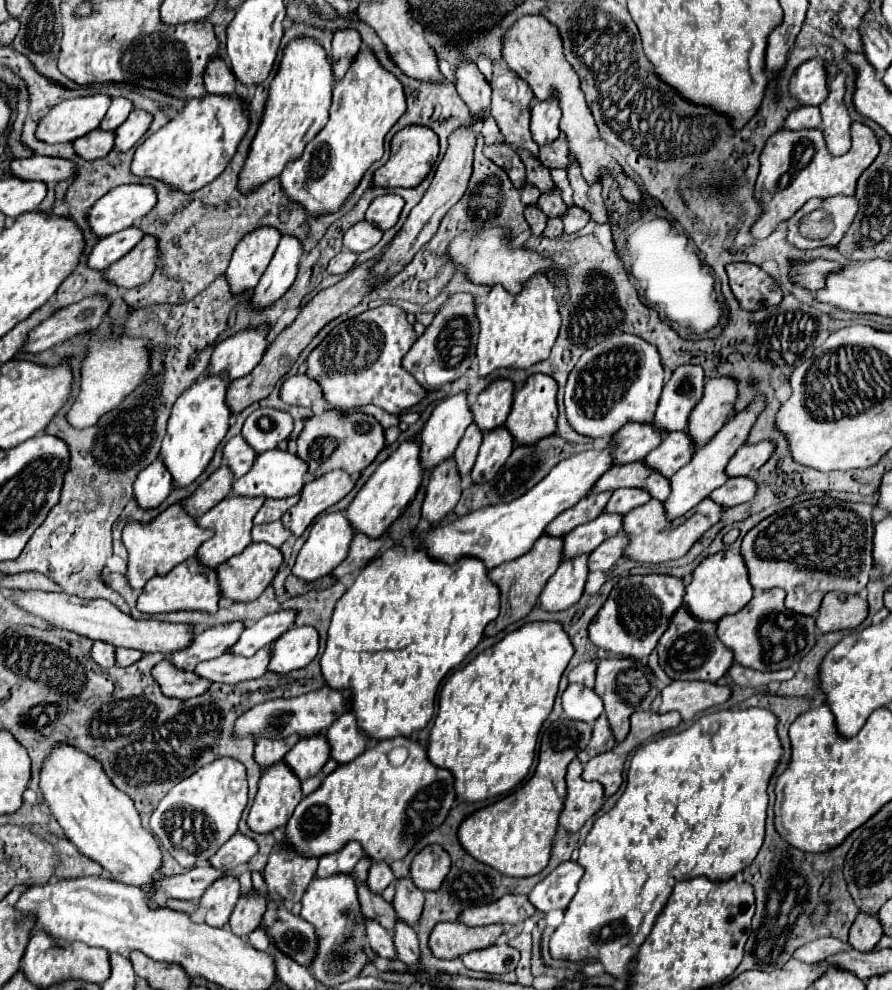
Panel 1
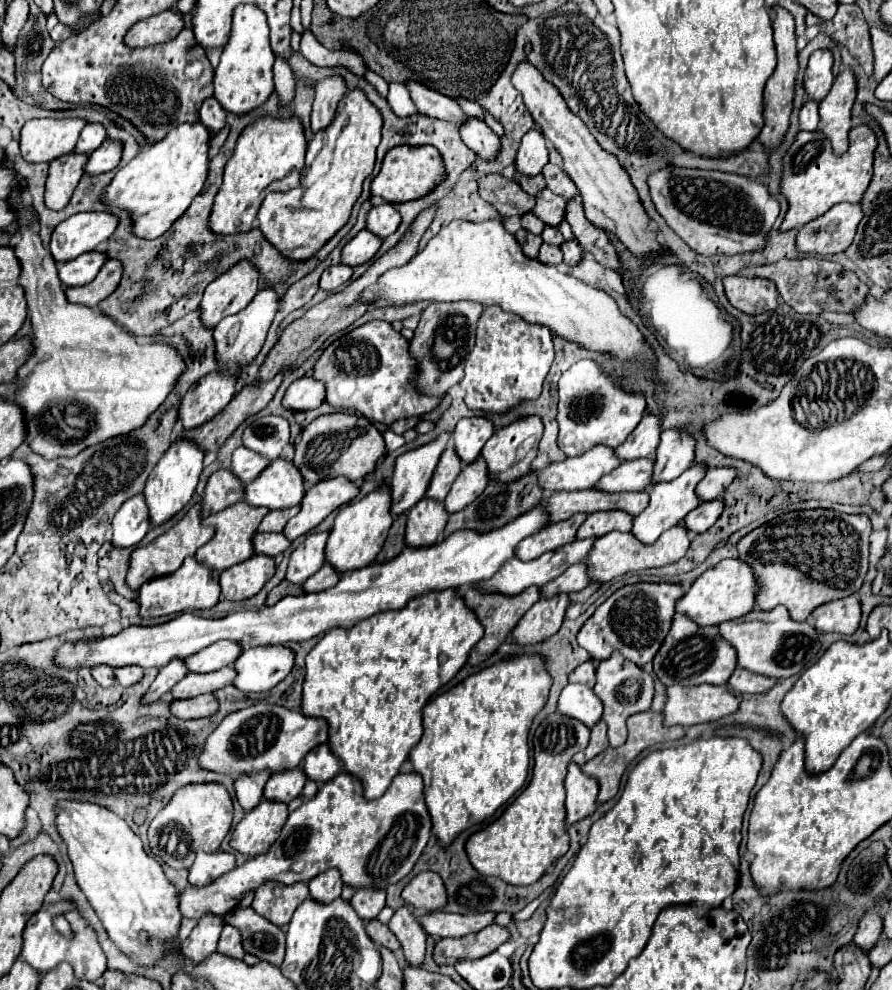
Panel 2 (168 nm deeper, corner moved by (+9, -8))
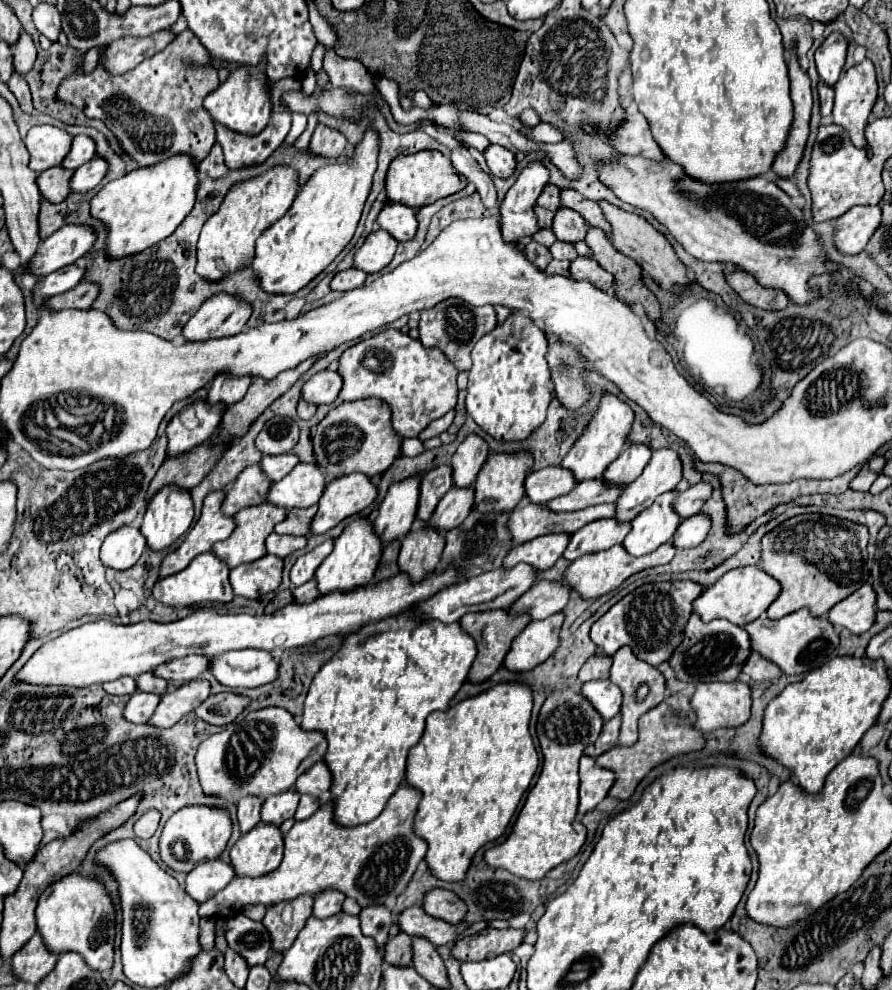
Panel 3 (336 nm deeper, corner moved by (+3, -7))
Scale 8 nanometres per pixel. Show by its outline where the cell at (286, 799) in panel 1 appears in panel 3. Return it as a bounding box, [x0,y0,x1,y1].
[231,824,283,876]

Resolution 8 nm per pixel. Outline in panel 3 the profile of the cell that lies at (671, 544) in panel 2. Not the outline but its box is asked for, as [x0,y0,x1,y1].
[565,542,677,598]

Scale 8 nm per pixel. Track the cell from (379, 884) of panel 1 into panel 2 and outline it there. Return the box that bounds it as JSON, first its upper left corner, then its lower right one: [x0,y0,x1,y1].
[351,889,385,921]

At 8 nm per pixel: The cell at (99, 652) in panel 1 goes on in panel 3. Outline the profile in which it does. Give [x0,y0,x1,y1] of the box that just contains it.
[103,678,137,696]

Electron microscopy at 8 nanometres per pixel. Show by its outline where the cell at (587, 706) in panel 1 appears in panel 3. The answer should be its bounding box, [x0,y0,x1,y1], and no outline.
[581,680,621,720]

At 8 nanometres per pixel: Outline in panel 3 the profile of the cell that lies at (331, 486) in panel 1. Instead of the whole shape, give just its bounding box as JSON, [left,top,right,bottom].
[311,474,377,534]

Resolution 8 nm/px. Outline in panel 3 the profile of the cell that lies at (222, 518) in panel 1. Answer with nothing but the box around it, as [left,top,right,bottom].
[211,502,285,568]

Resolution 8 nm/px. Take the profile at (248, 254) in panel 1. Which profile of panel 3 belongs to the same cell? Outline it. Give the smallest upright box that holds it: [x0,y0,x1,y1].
[183,292,253,342]

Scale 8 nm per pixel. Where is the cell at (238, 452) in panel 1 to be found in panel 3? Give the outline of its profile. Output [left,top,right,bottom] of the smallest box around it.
[259,454,299,482]

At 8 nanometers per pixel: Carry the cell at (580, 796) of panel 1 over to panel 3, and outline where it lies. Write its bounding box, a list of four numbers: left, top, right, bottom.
[579,756,615,816]

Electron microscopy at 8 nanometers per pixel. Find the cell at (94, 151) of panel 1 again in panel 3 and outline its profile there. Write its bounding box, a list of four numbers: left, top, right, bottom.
[37,166,75,204]

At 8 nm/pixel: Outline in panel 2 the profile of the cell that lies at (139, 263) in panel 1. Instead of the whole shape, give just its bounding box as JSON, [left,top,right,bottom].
[65,259,121,307]

